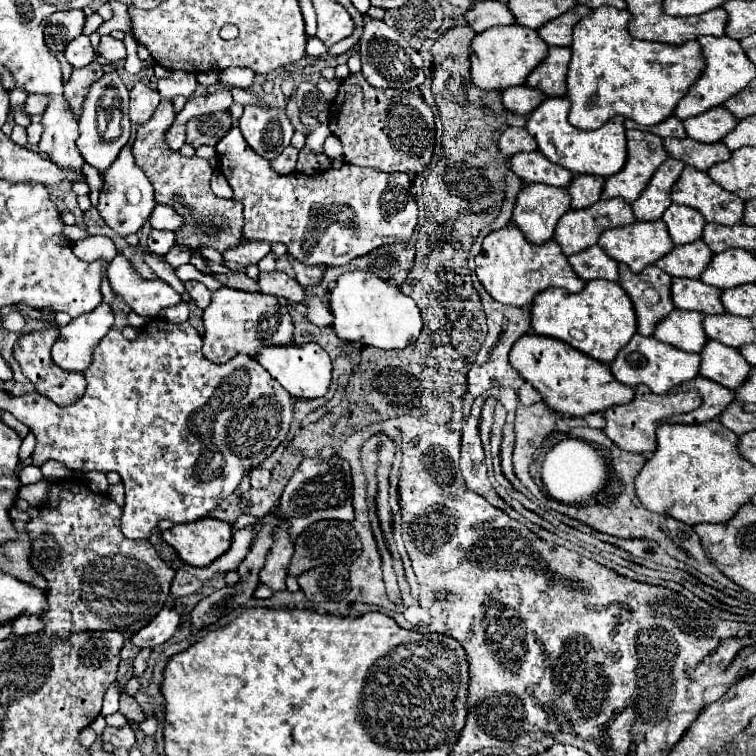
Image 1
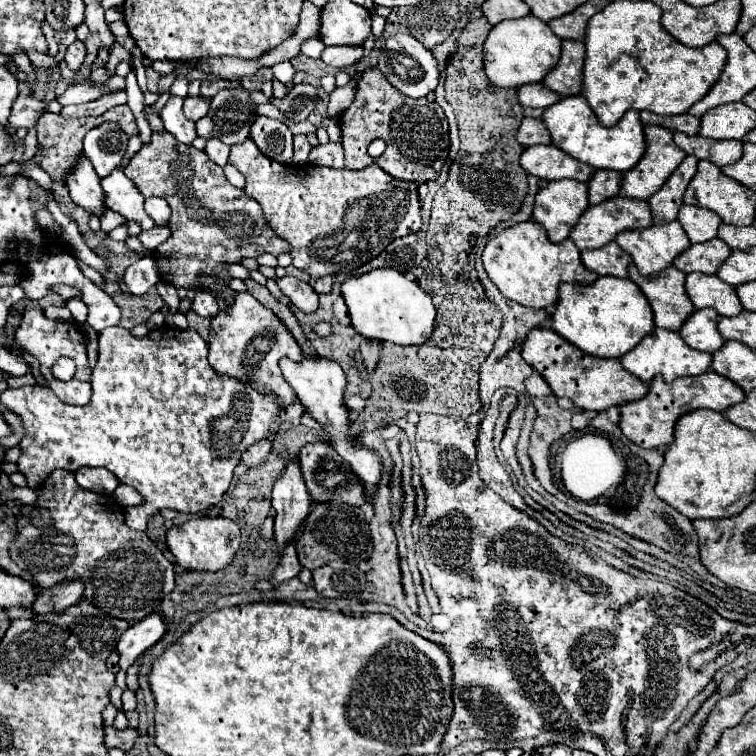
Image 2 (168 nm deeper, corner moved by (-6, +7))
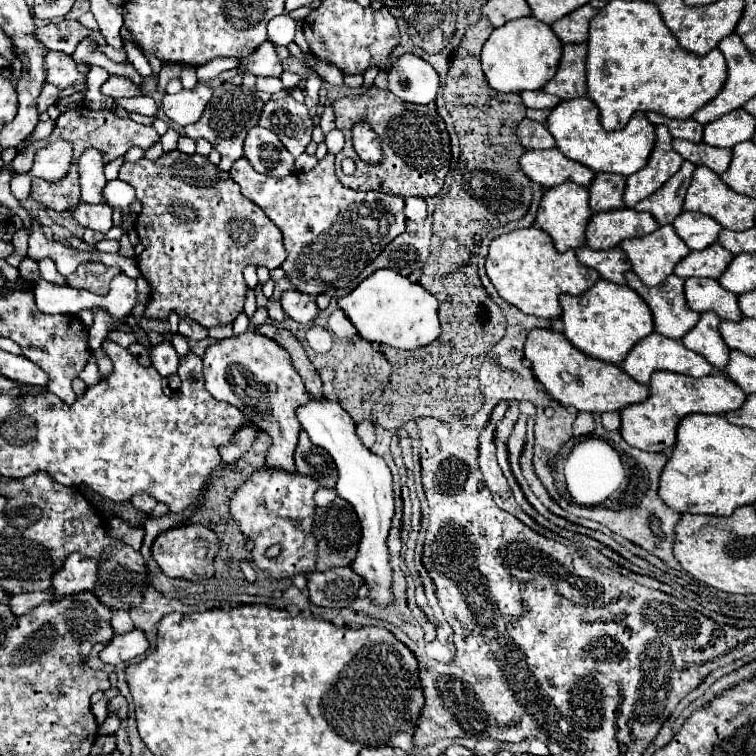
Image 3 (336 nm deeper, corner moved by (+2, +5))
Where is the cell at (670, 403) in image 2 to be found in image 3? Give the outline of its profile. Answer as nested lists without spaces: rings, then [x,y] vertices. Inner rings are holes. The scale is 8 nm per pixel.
[[[655,372],[651,376],[651,394],[645,402],[623,408],[621,414],[621,436],[627,444],[645,452],[665,452],[675,444],[675,430],[683,416],[705,412],[705,414],[725,414],[727,410],[737,410],[745,402],[743,390],[733,384],[725,374],[709,374],[703,378],[691,378],[675,372]]]

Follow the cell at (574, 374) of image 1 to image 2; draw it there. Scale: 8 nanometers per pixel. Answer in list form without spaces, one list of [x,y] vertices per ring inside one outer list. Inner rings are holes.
[[[535,328],[533,332],[529,332],[521,356],[545,378],[555,396],[573,400],[573,404],[581,410],[603,412],[609,406],[621,406],[623,402],[641,400],[647,394],[647,384],[637,376],[631,376],[619,360],[589,356],[551,328]]]

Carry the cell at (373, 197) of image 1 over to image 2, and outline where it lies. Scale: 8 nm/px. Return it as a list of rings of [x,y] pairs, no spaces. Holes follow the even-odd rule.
[[[251,138],[245,144],[231,146],[229,164],[245,176],[245,192],[263,206],[269,226],[293,246],[293,266],[311,278],[351,274],[379,256],[393,238],[421,230],[417,184],[393,180],[373,164],[361,172],[313,164],[291,168],[263,156]]]

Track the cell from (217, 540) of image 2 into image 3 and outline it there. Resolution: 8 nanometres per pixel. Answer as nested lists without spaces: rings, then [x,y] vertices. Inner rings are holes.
[[[183,524],[161,532],[153,542],[153,558],[169,578],[205,580],[213,576],[213,560],[219,552],[219,536],[203,524]]]

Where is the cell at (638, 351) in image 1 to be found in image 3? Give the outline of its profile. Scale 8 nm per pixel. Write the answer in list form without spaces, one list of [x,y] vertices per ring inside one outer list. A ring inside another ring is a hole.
[[[657,332],[645,336],[643,340],[637,342],[637,346],[631,348],[631,352],[625,356],[621,368],[637,382],[641,384],[649,384],[649,376],[657,370],[669,370],[669,372],[679,372],[679,374],[687,374],[687,376],[693,376],[693,378],[701,378],[701,376],[707,376],[711,374],[713,366],[701,356],[701,354],[695,354],[693,350],[687,350],[683,346],[681,340],[673,340],[673,338],[665,338]]]

